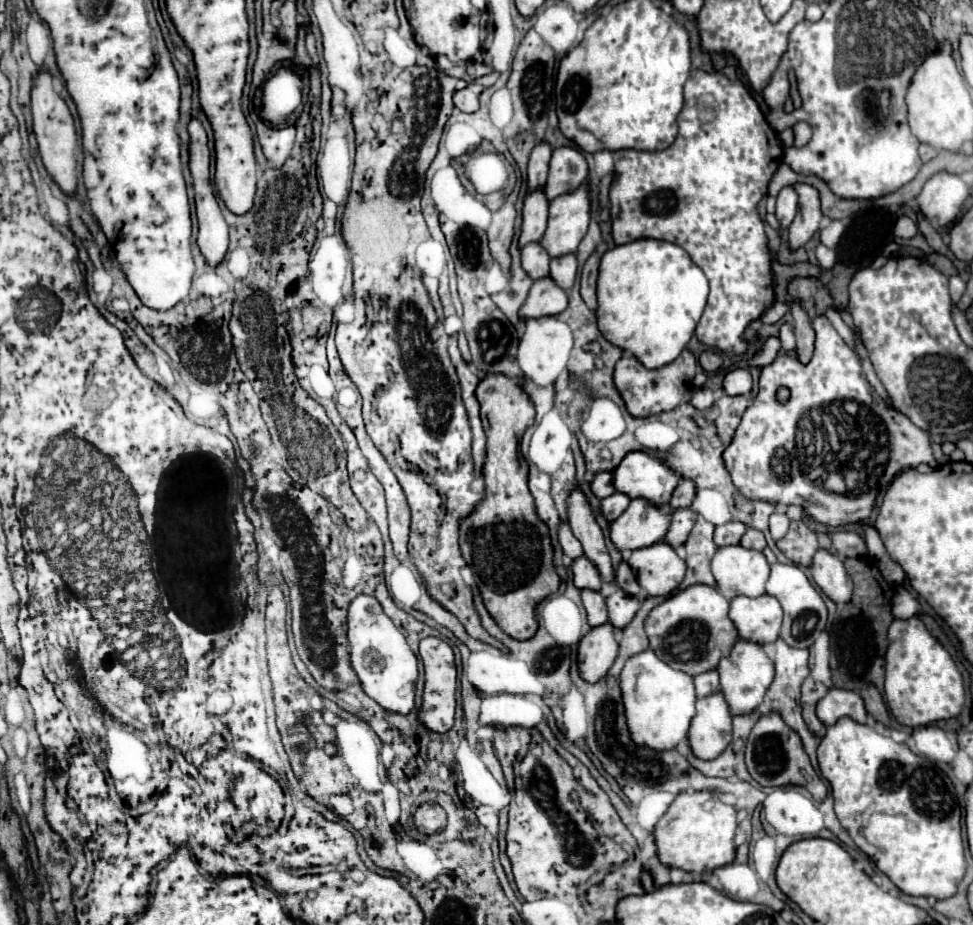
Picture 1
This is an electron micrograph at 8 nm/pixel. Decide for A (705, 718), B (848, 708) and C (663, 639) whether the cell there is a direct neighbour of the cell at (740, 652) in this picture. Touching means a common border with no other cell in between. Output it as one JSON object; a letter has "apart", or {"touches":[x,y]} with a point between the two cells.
{"A":{"touches":[726,703]},"B":"apart","C":{"touches":[728,654]}}

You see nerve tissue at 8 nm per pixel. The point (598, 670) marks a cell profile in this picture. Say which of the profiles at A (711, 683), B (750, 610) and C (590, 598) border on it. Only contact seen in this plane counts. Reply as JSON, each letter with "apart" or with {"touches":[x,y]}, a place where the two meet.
{"A":"apart","B":"apart","C":{"touches":[600,624]}}

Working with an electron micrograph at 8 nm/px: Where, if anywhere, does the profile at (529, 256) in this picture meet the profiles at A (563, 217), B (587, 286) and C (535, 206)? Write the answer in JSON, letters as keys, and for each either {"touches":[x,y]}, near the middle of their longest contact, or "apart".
{"A":{"touches":[545,250]},"B":"apart","C":{"touches":[529,242]}}

